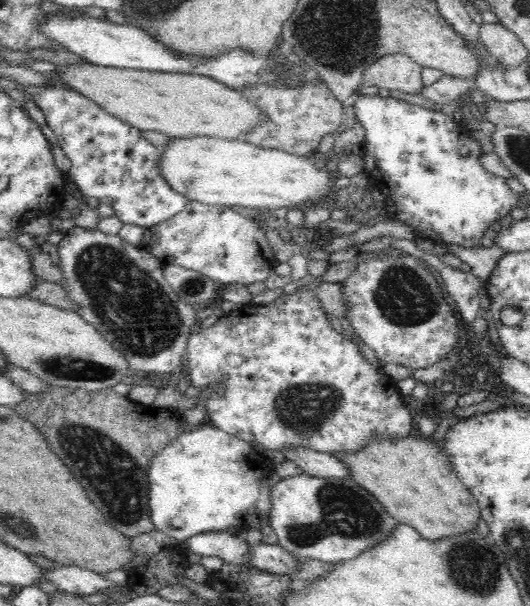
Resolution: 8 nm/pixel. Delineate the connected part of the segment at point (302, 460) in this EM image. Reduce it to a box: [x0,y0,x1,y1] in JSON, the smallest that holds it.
[282,447,349,478]

